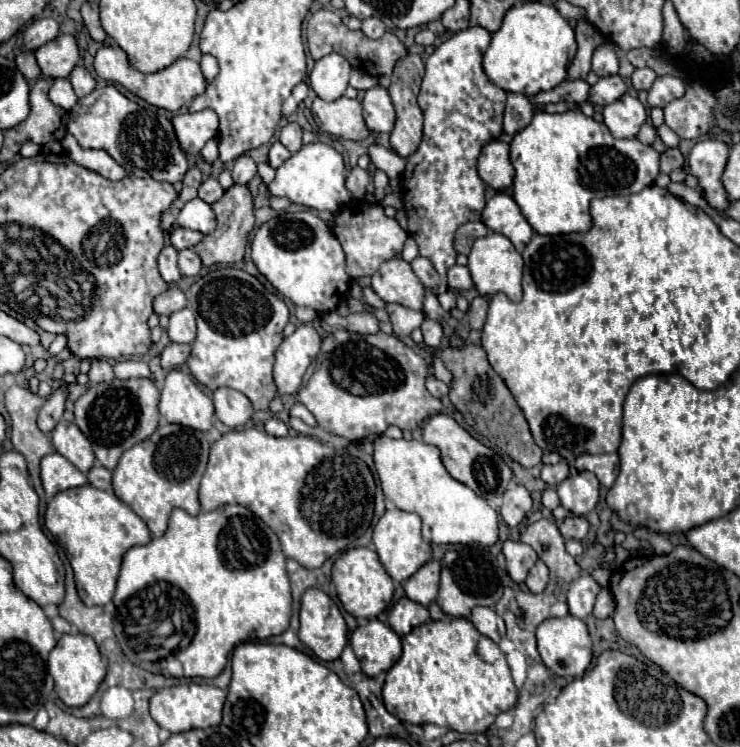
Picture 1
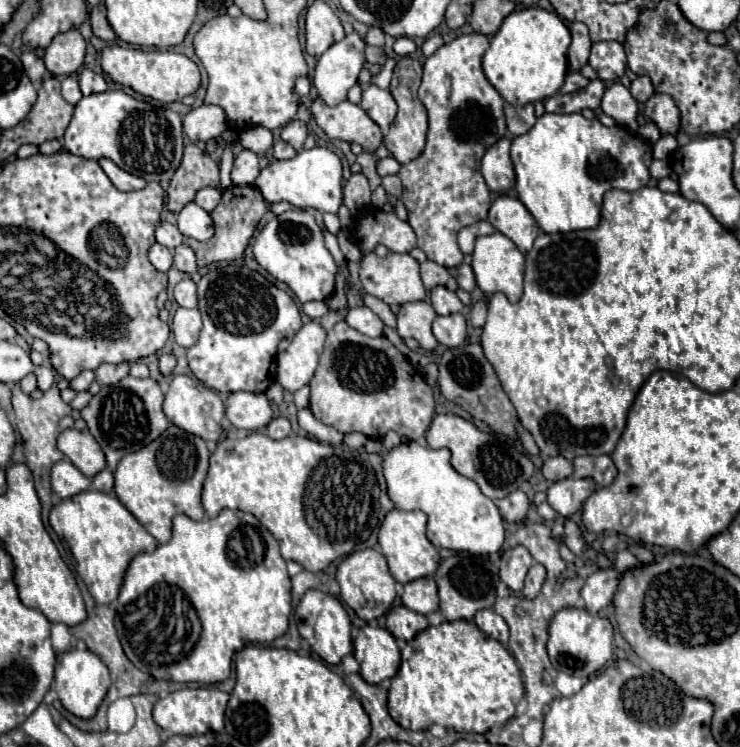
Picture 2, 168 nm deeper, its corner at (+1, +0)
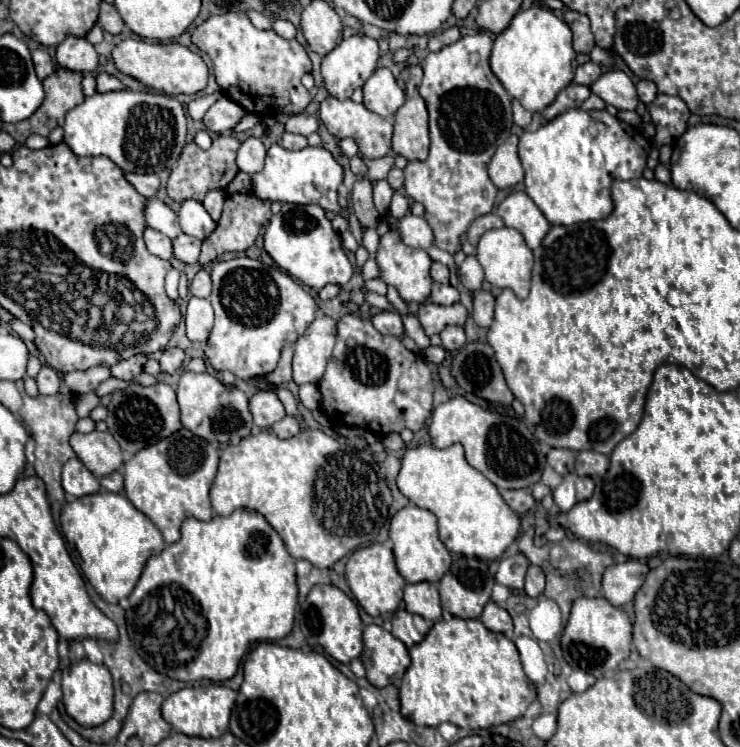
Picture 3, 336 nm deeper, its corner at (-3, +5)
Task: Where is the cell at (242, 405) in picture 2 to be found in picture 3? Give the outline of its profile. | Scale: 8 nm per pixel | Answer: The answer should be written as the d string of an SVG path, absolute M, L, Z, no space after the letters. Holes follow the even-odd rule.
M258 392L250 398L250 408L254 416L254 424L260 428L270 428L274 422L286 416L282 402L274 392Z

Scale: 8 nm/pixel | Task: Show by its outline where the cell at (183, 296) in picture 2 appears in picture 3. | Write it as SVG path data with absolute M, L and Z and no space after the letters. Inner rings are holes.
M204 268L194 276L194 280L190 282L190 292L198 298L208 298L210 296L210 290L212 290L212 278L210 278L210 272L206 272Z

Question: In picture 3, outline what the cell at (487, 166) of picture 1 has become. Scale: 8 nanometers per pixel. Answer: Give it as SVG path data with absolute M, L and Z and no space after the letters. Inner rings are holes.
M510 136L494 154L494 158L488 164L490 180L496 188L512 188L518 182L524 180L524 170L518 160L518 136Z

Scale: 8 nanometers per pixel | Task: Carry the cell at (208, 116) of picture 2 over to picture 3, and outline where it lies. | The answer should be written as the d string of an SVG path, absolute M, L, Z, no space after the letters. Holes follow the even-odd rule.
M222 98L218 100L204 116L204 124L210 132L216 132L216 134L222 134L226 130L234 130L234 126L240 122L240 118L246 114L246 110L236 104L234 100L230 98Z

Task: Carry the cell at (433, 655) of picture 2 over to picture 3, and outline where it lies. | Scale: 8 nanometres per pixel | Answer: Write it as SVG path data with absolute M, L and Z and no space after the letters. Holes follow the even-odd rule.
M438 620L430 628L428 636L420 644L410 648L410 658L412 664L404 674L400 686L400 712L416 726L438 726L452 722L460 728L486 729L524 716L526 708L536 700L536 686L532 686L530 698L530 680L528 676L524 676L516 644L504 634L488 630L480 620Z

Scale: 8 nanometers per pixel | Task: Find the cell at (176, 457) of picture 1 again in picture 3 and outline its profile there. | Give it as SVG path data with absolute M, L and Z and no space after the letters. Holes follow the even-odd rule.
M182 428L174 436L160 440L140 452L124 464L124 494L128 500L146 514L162 532L166 544L174 544L180 538L180 526L184 518L212 520L210 486L218 470L218 450L208 442Z

